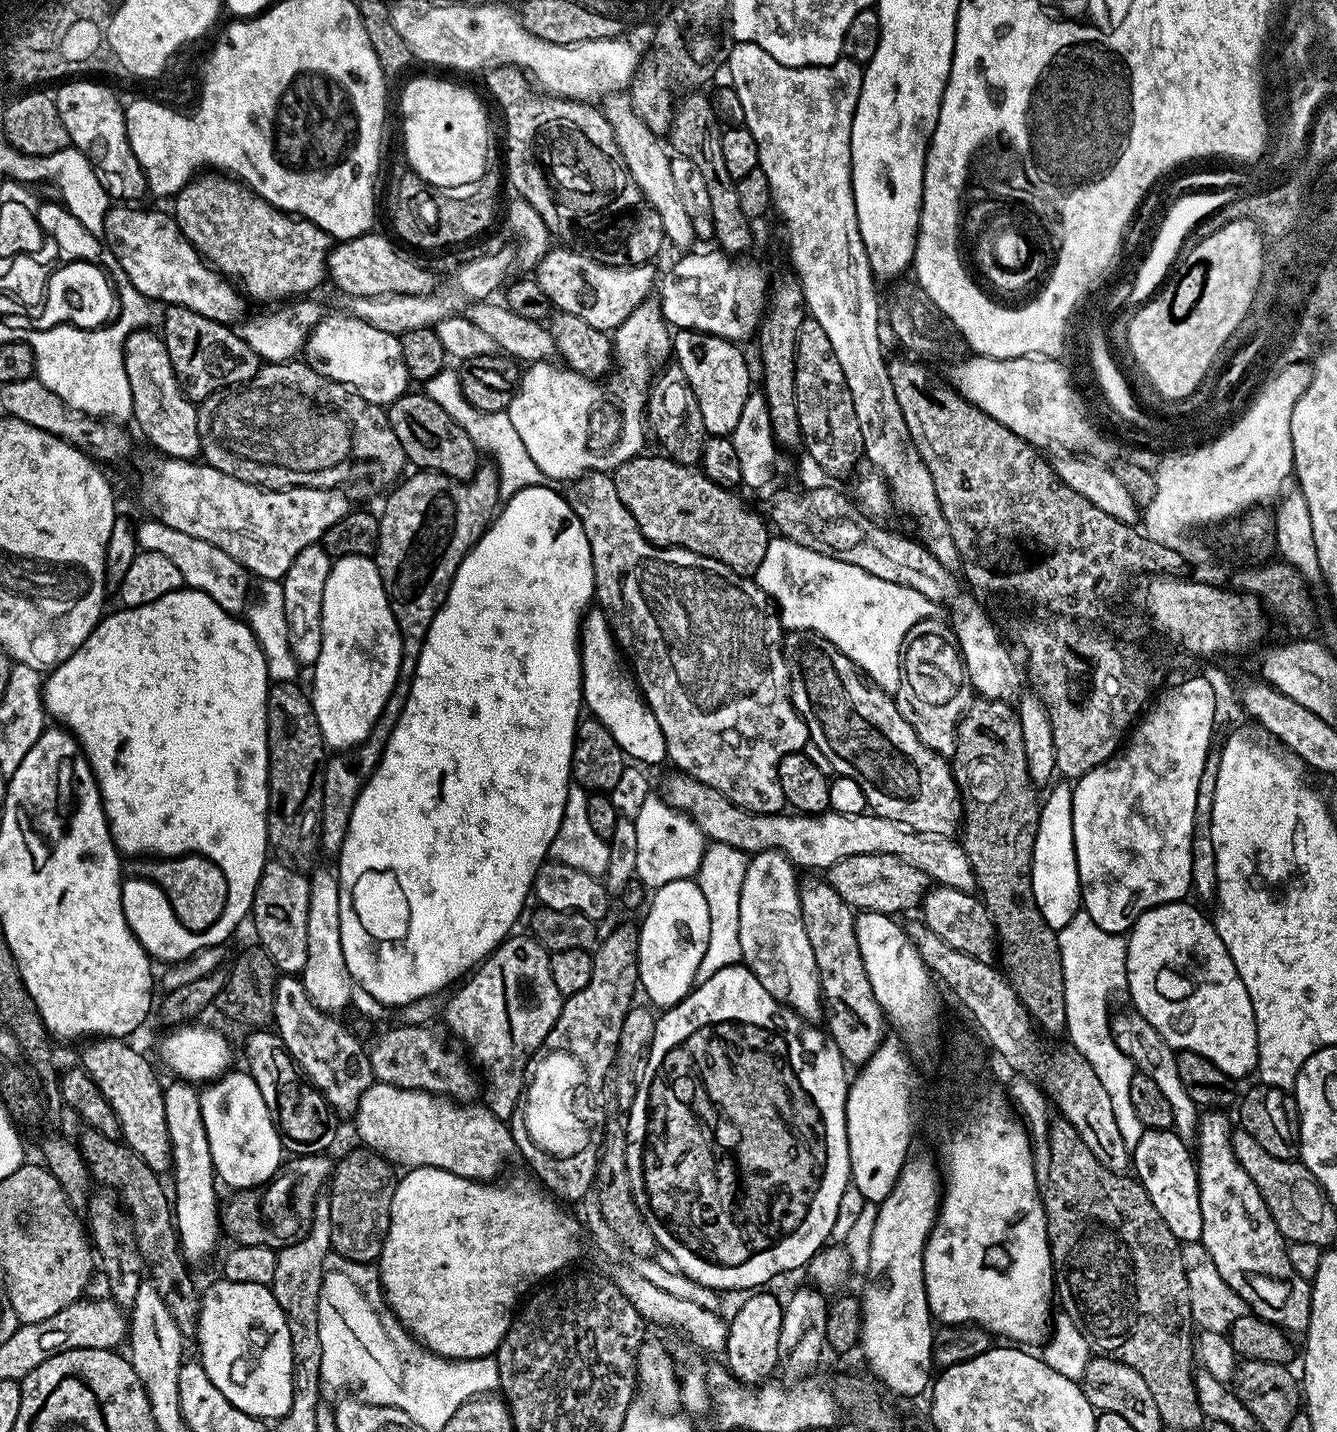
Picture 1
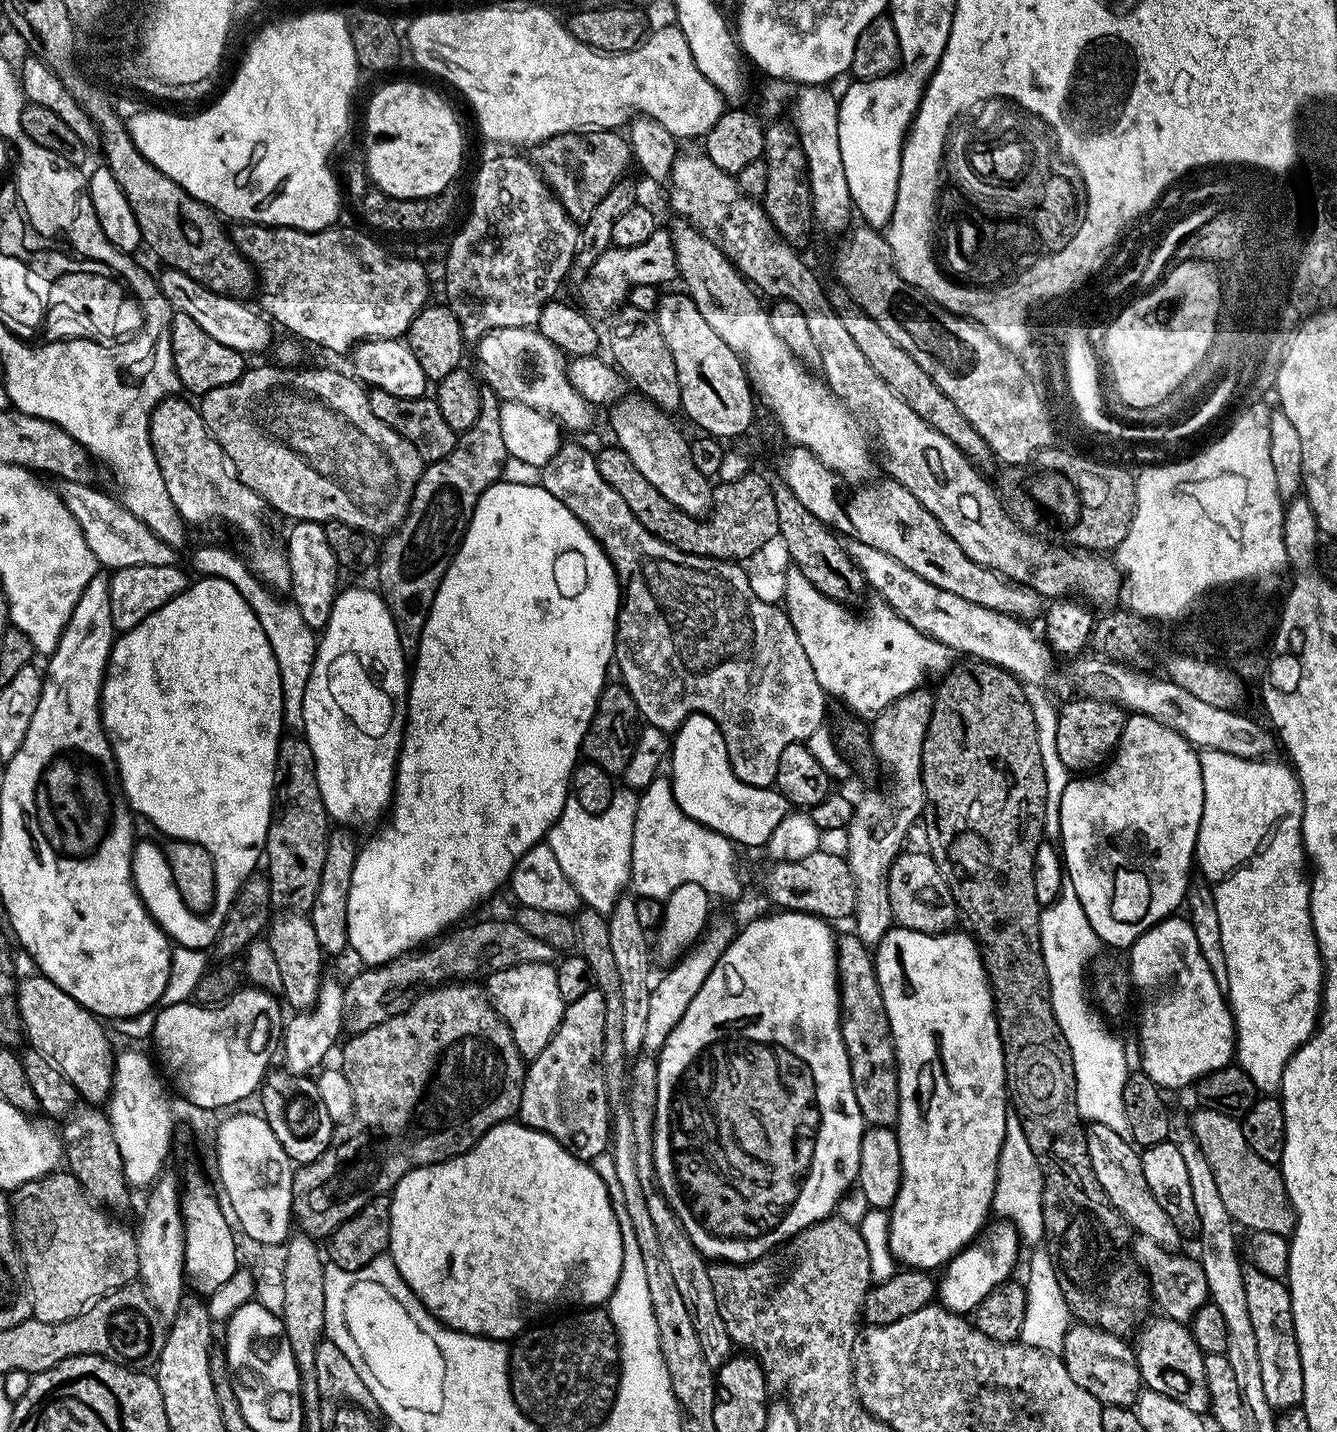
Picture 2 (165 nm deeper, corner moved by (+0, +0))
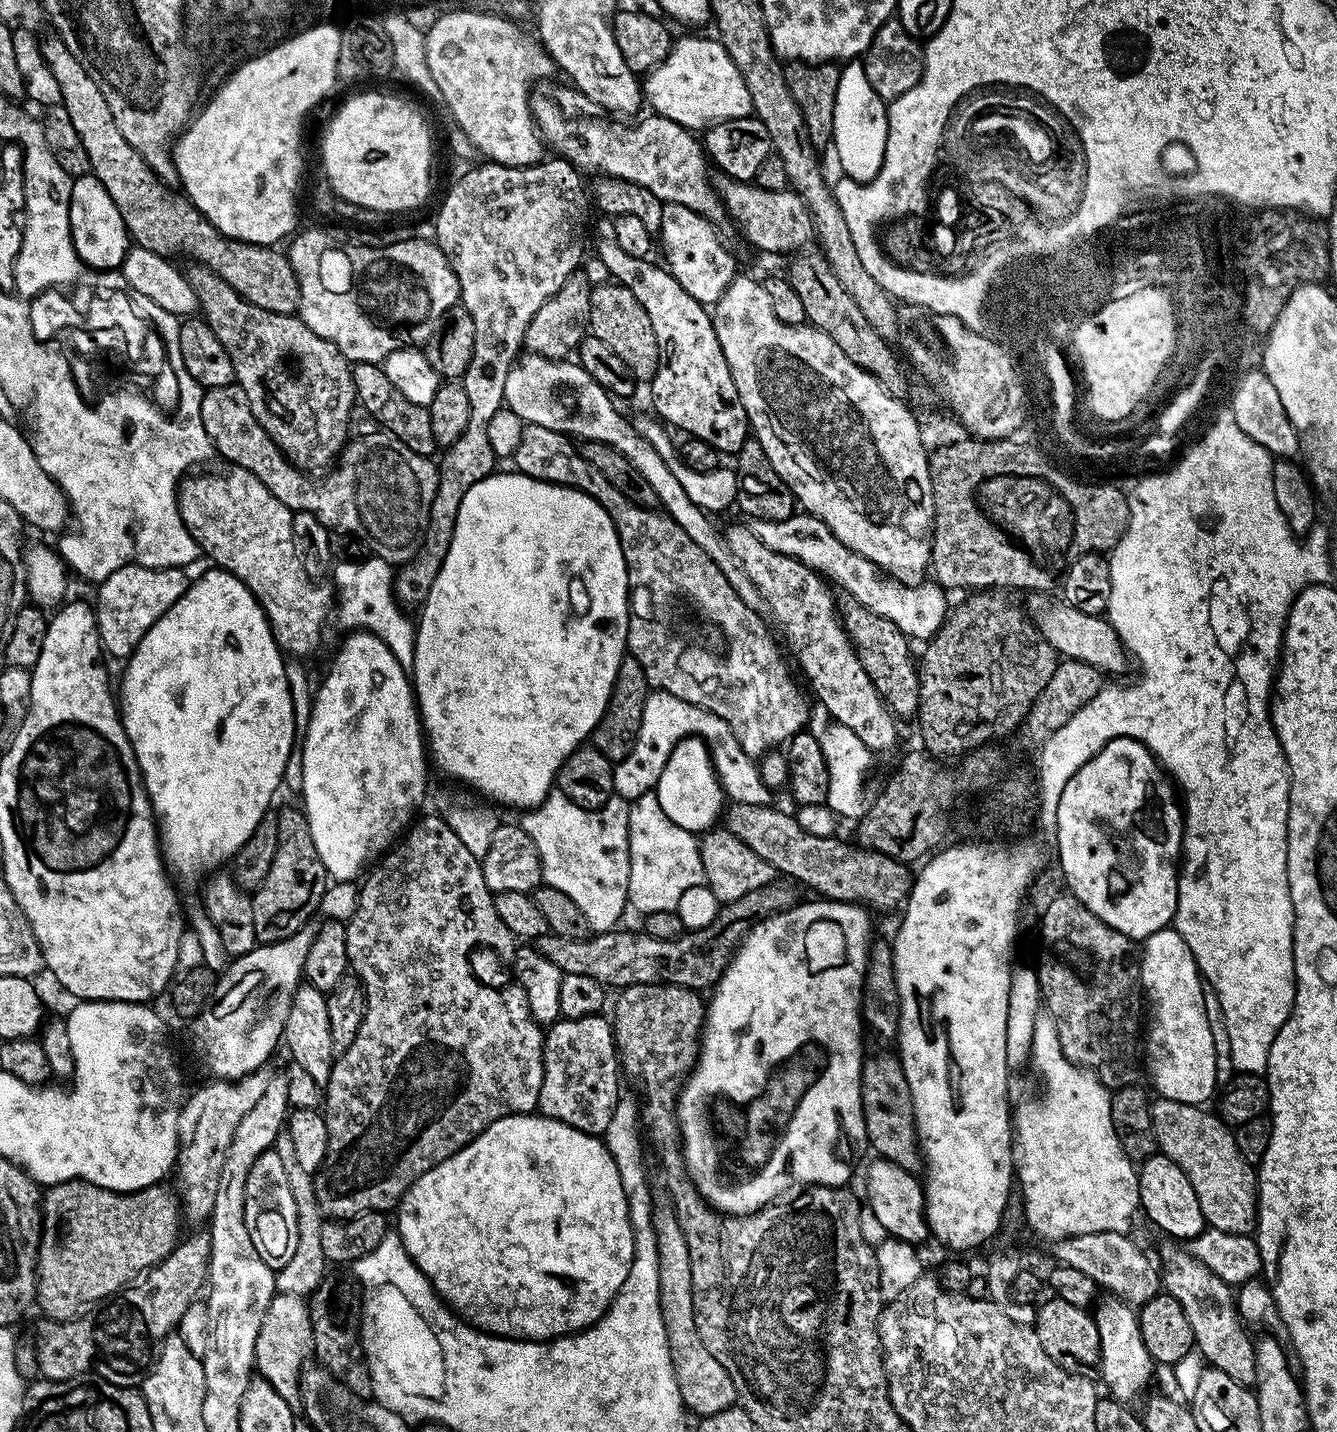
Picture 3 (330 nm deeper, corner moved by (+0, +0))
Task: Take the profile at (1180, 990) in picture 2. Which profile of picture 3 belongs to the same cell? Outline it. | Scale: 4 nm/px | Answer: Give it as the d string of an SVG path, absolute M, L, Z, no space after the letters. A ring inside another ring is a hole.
M1169 926L1158 930L1154 934L1150 934L1147 940L1143 941L1142 951L1140 954L1140 987L1146 997L1147 1007L1152 1007L1152 1025L1146 1028L1146 1072L1152 1075L1152 1084L1157 1088L1159 1095L1166 1100L1177 1100L1178 1102L1186 1102L1187 1104L1195 1104L1197 1106L1207 1105L1208 1099L1215 1097L1218 1092L1218 1083L1215 1078L1215 1048L1214 1037L1210 1032L1210 1024L1207 1021L1206 1006L1203 1002L1203 988L1205 981L1200 974L1200 967L1196 964L1196 956L1190 954L1190 946L1186 946L1186 942L1182 938L1182 934L1176 932L1175 927Z

